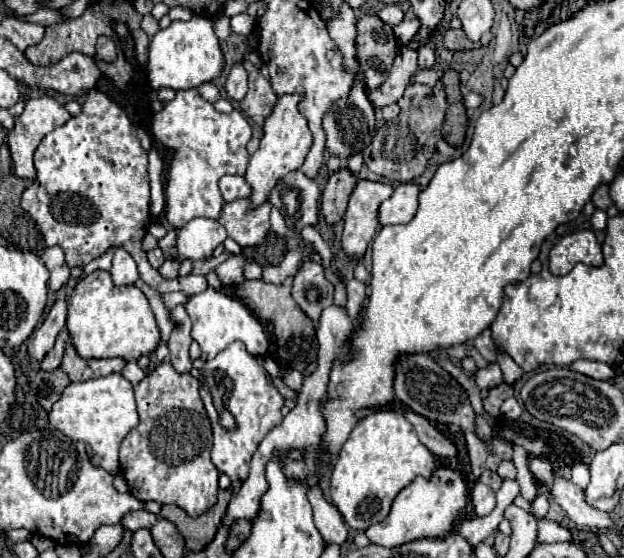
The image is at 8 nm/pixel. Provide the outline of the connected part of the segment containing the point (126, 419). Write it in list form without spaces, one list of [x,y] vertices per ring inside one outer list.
[[[111,373],[99,379],[83,383],[71,383],[61,399],[49,411],[49,423],[71,439],[79,439],[87,445],[87,455],[93,465],[103,467],[109,473],[119,473],[119,445],[127,433],[137,427],[137,409],[133,385],[119,373]]]

